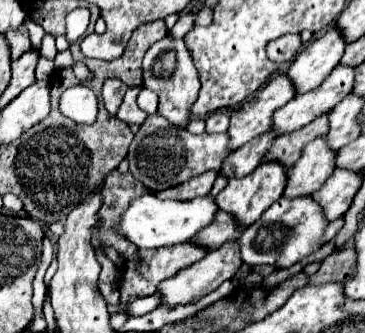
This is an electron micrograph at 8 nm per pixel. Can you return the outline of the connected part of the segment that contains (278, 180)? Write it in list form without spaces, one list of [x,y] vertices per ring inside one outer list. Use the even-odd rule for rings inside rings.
[[[262,162],[248,176],[244,176],[244,178],[232,178],[228,182],[228,186],[216,196],[216,202],[218,202],[220,210],[234,214],[240,224],[244,224],[244,226],[254,224],[256,220],[260,220],[260,216],[266,212],[266,208],[284,194],[284,184],[288,182],[286,178],[288,178],[288,168],[284,168],[284,164]]]

